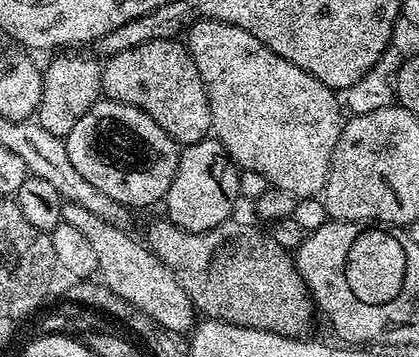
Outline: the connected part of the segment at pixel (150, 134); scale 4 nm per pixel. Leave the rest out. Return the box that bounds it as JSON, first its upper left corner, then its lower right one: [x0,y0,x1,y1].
[65,98,181,210]

